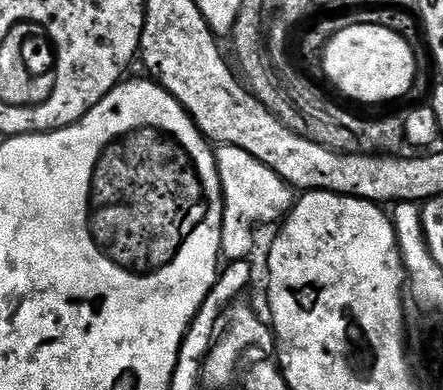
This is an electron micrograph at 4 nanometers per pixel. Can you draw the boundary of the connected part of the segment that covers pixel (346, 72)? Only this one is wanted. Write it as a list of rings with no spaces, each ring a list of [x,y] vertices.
[[[375,24],[349,25],[325,45],[324,77],[329,77],[337,85],[339,93],[369,106],[403,97],[412,88],[417,73],[419,67],[413,49],[403,36],[391,32],[391,28],[379,28]]]

